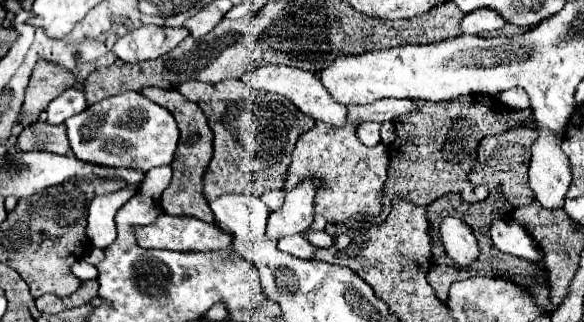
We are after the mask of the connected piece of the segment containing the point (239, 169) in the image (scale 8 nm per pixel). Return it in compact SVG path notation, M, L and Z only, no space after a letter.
M189 80L179 86L179 92L203 110L215 134L213 158L205 172L207 200L227 192L261 196L265 190L283 188L297 138L315 126L311 116L295 108L291 100L287 102L279 94L253 90L243 80L223 80L217 84Z

